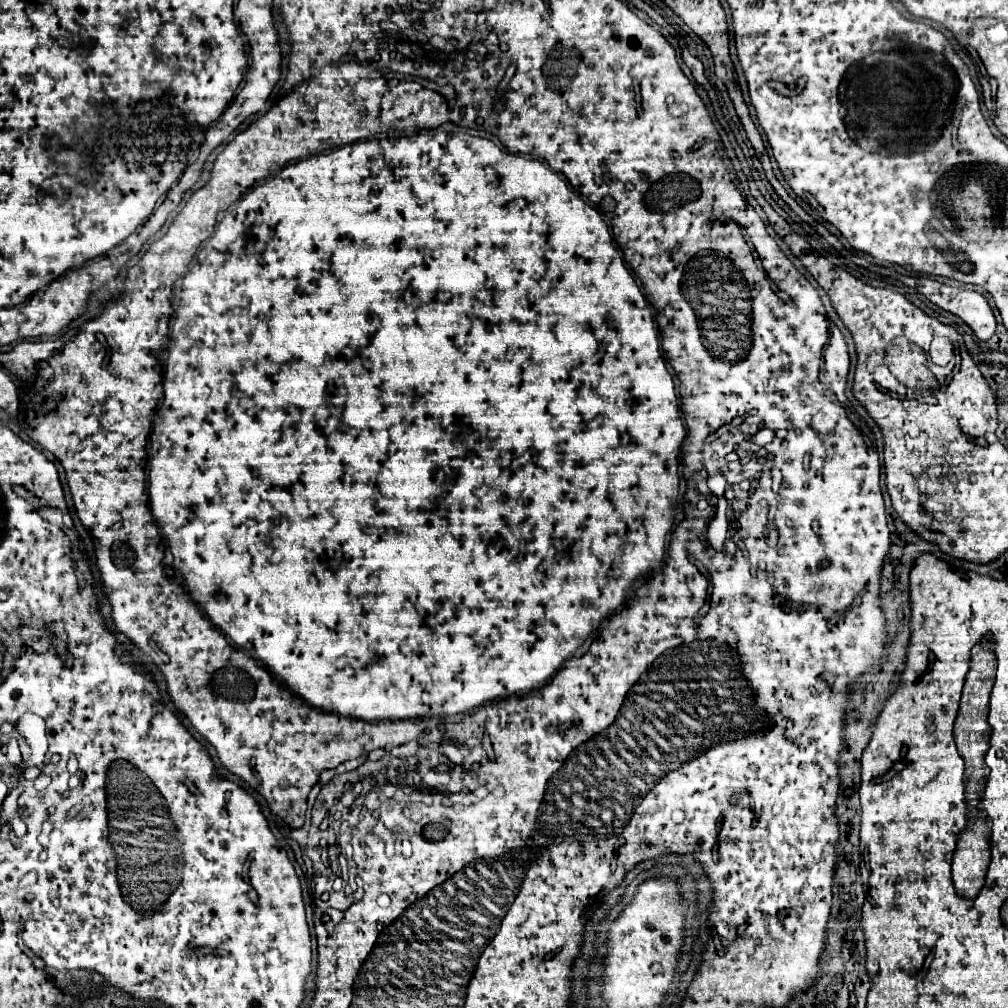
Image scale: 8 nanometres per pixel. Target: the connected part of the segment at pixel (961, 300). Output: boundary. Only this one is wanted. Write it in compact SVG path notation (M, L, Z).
M918 277L916 283L918 283L916 285L918 293L928 297L940 309L958 315L980 341L988 341L994 335L996 319L982 293L968 291L962 287L942 285L940 281L930 277Z

